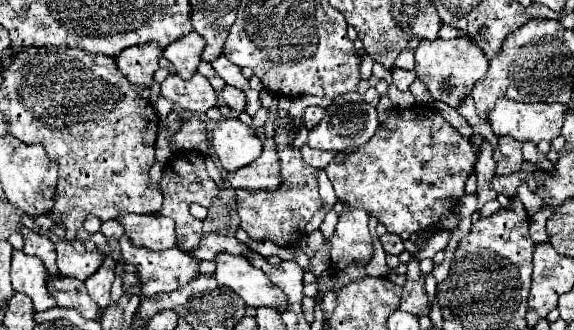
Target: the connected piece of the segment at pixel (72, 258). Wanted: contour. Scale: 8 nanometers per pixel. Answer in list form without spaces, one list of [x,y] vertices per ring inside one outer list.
[[[58,240],[56,242],[56,252],[58,252],[58,268],[64,276],[70,278],[78,278],[78,280],[86,280],[90,274],[94,274],[94,270],[98,270],[98,266],[102,266],[102,258],[104,254],[94,248],[92,252],[76,252],[72,248],[72,242],[68,240]]]

